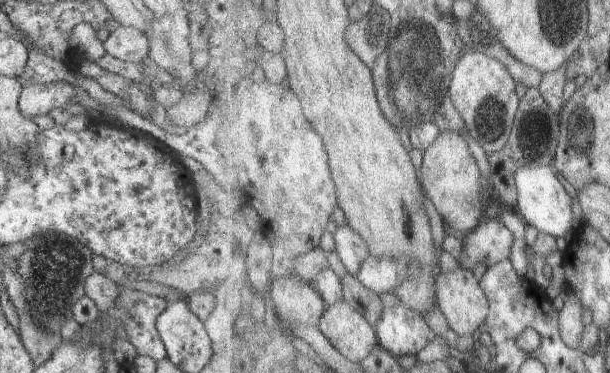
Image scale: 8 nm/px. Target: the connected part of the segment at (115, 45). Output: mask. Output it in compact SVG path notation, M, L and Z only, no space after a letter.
M120 26L106 38L105 51L123 62L139 64L149 60L149 40L143 32Z

